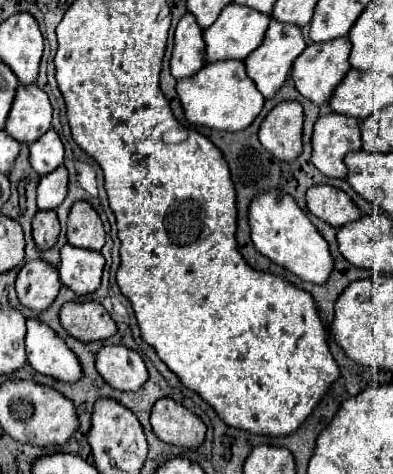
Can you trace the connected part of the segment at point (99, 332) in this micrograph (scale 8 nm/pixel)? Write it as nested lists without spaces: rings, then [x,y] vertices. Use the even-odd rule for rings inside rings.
[[[65,302],[59,310],[59,320],[81,342],[105,340],[117,332],[115,322],[99,302]]]

